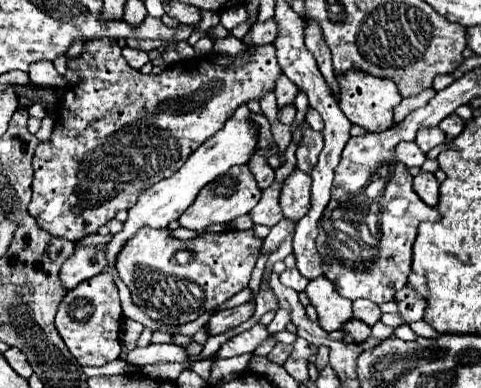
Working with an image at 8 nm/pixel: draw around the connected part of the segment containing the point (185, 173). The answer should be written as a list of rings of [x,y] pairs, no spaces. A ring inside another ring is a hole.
[[[238,106],[238,110],[234,112],[234,116],[212,136],[208,138],[198,150],[194,150],[188,160],[184,162],[184,166],[174,172],[174,176],[164,178],[162,182],[150,186],[140,198],[138,202],[128,210],[128,218],[124,222],[122,232],[114,234],[108,242],[106,242],[106,258],[108,258],[108,272],[112,274],[116,286],[126,286],[122,282],[122,278],[118,278],[118,272],[114,270],[114,258],[118,258],[118,250],[122,250],[122,246],[126,246],[126,242],[142,228],[142,226],[150,226],[150,228],[166,228],[172,220],[178,220],[180,214],[194,202],[194,198],[198,196],[200,188],[206,186],[208,182],[212,182],[216,176],[228,172],[232,166],[236,164],[248,164],[250,156],[256,150],[256,134],[252,130],[252,118],[248,112],[248,106]]]

